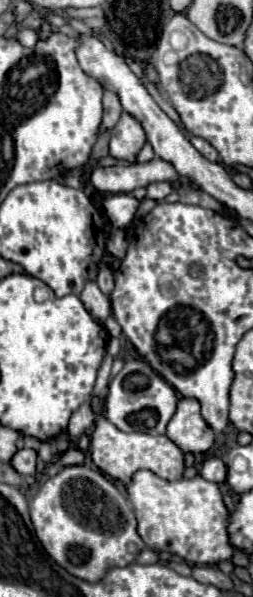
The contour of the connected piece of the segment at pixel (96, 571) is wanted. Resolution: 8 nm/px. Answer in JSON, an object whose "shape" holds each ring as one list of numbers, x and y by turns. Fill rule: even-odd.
{"shape":[[73,465,45,481,29,505,37,539,45,551,71,575,99,581,109,567,125,567,145,547,137,535,135,513,127,497,101,471]]}

